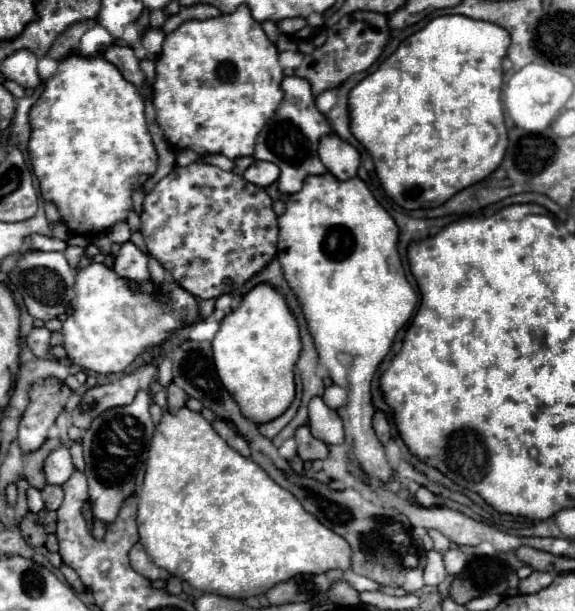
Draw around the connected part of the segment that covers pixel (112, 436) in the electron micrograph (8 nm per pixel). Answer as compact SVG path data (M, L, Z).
M140 390L132 404L116 406L100 414L100 418L92 422L92 426L86 430L82 438L86 460L84 474L88 478L90 506L94 520L102 520L104 524L114 522L122 502L136 492L134 478L142 462L146 460L146 452L154 434L154 422L150 418L148 408L150 408L150 394L146 390Z

